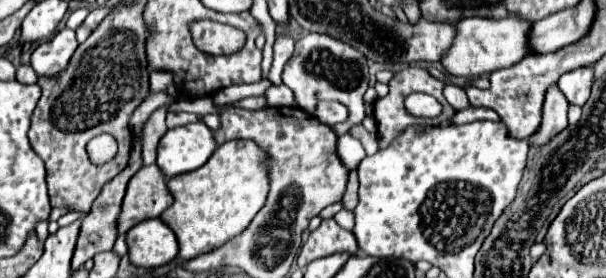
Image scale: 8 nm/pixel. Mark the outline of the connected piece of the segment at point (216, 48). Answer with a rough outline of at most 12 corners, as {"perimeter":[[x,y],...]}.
{"perimeter":[[195,21],[194,44],[207,54],[233,54],[245,44],[241,30]]}

